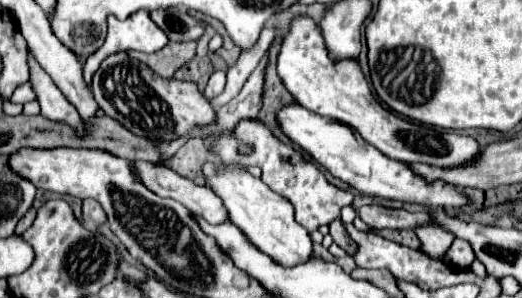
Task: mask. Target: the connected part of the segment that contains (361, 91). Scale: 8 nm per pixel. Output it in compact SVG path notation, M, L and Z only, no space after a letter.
M293 17L293 25L289 35L283 39L283 47L277 61L279 77L283 79L287 91L295 97L299 105L305 109L319 113L321 117L335 119L339 123L351 125L361 137L377 147L383 155L403 161L403 163L427 163L433 167L463 167L479 159L483 147L477 139L453 131L429 127L407 117L395 115L393 111L381 107L373 97L357 61L333 63L327 55L321 31L309 17Z

